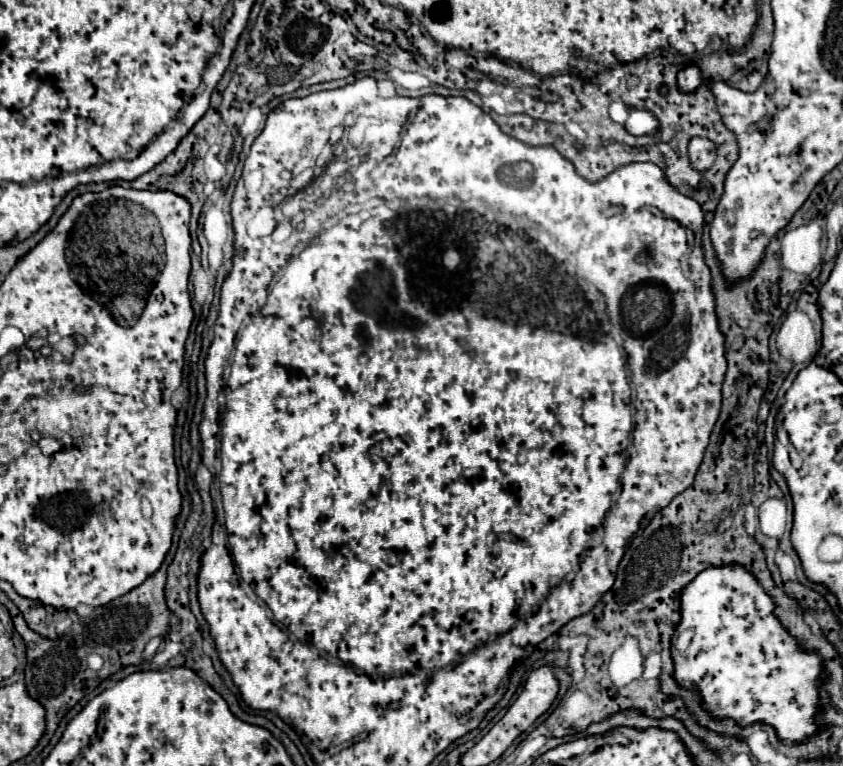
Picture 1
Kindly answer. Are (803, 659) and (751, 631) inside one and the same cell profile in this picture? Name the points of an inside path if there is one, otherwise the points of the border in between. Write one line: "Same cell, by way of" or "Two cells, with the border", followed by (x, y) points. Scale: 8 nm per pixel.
Same cell, by way of (757, 637)

